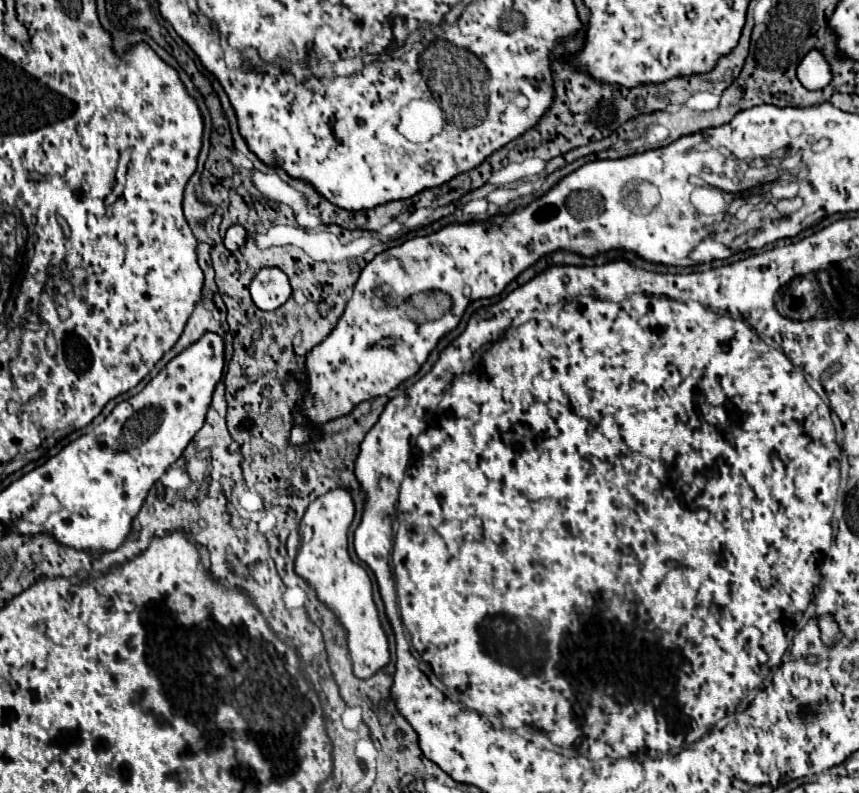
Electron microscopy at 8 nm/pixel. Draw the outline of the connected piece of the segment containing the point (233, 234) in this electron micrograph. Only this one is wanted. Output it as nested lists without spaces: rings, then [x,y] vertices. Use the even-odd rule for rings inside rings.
[[[232,225],[228,231],[226,231],[224,237],[224,245],[230,249],[230,252],[234,252],[240,249],[246,241],[246,229],[240,227],[240,225]]]

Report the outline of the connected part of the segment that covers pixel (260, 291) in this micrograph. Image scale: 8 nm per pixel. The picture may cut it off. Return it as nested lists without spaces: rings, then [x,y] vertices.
[[[270,273],[270,283],[252,283],[250,295],[258,309],[274,311],[290,299],[292,287],[284,273]]]

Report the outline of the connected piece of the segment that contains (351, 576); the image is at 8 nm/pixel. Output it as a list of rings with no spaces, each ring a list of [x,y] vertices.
[[[334,489],[328,491],[326,495],[318,497],[316,501],[312,501],[302,517],[302,521],[306,525],[312,527],[314,535],[308,543],[300,545],[298,557],[296,557],[296,573],[306,579],[306,583],[316,591],[316,597],[330,609],[336,613],[338,623],[346,629],[348,633],[348,651],[350,651],[350,661],[352,661],[352,671],[356,677],[360,679],[368,679],[372,677],[378,669],[382,669],[384,665],[388,665],[390,661],[390,651],[388,651],[388,639],[386,633],[380,627],[380,619],[378,619],[378,611],[376,605],[372,601],[372,583],[368,573],[356,565],[350,557],[348,557],[348,527],[354,519],[354,501],[350,497],[348,491],[344,489]]]

